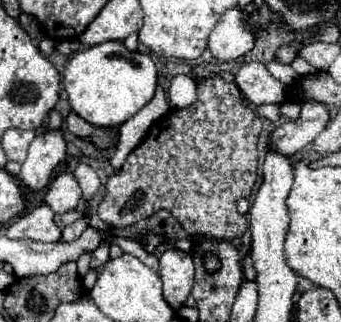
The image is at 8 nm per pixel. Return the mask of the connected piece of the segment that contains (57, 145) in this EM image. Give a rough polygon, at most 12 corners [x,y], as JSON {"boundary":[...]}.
{"boundary":[[61,131],[37,135],[17,177],[29,191],[49,185],[67,159]]}

